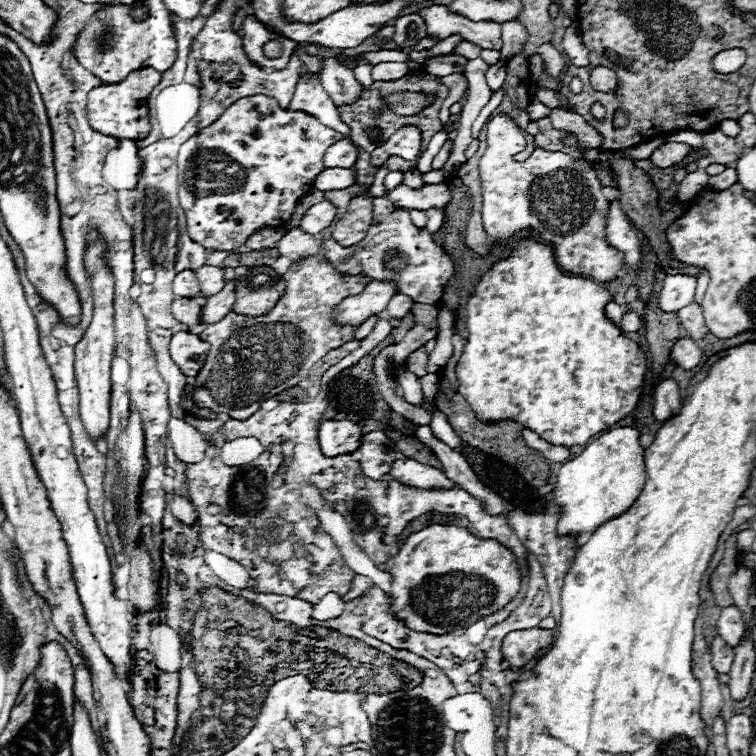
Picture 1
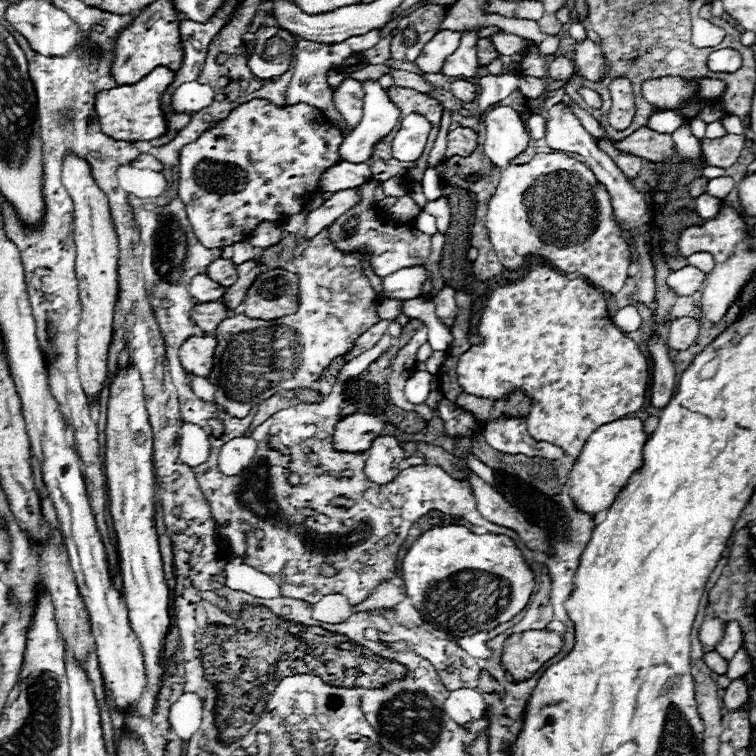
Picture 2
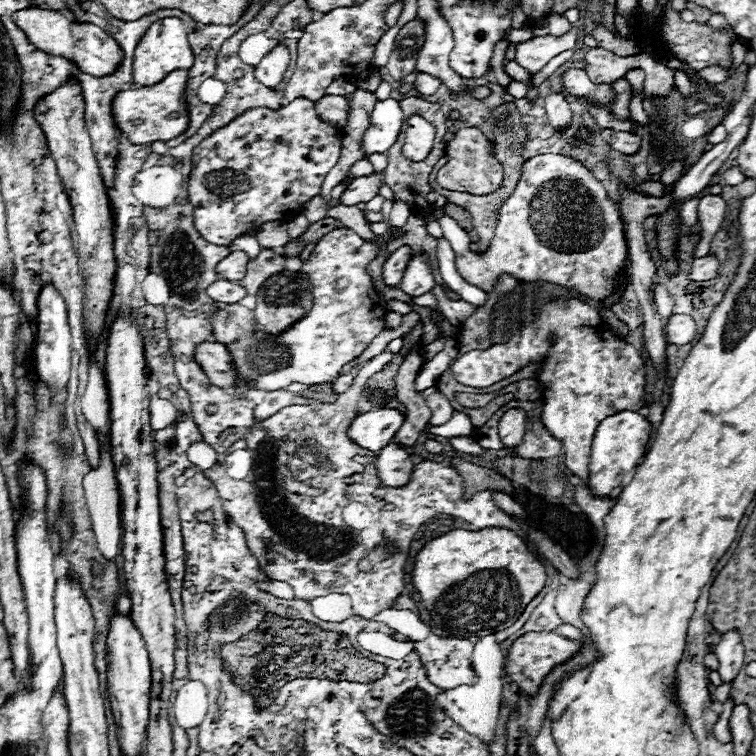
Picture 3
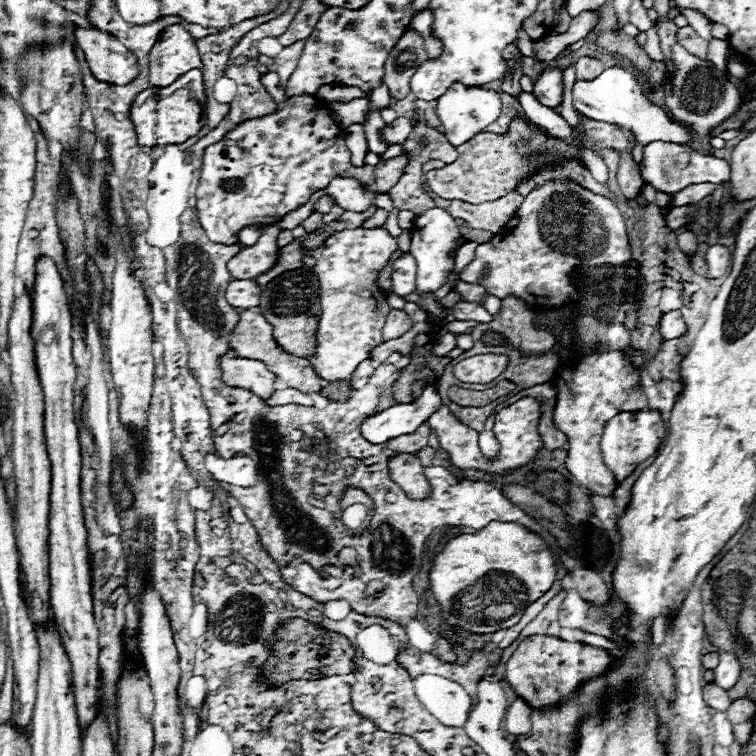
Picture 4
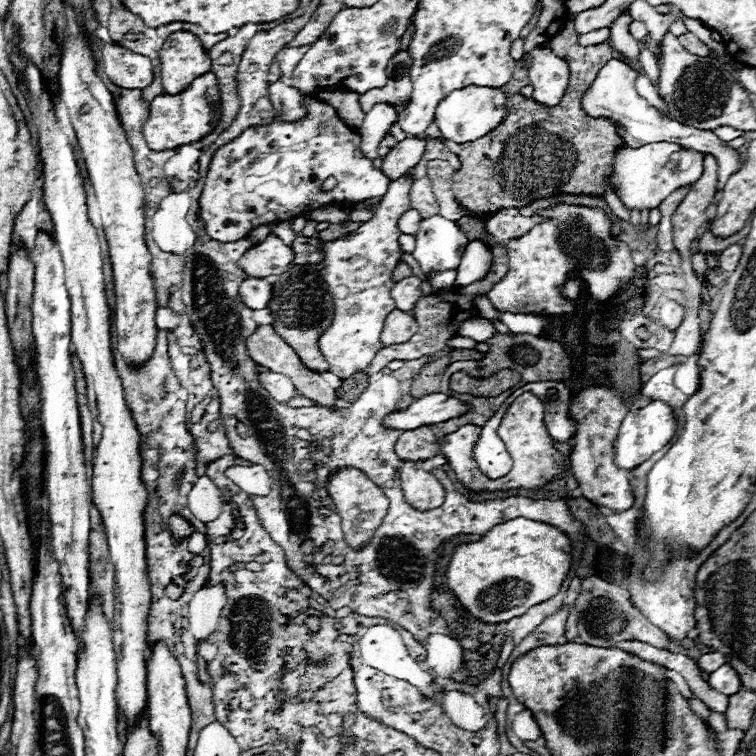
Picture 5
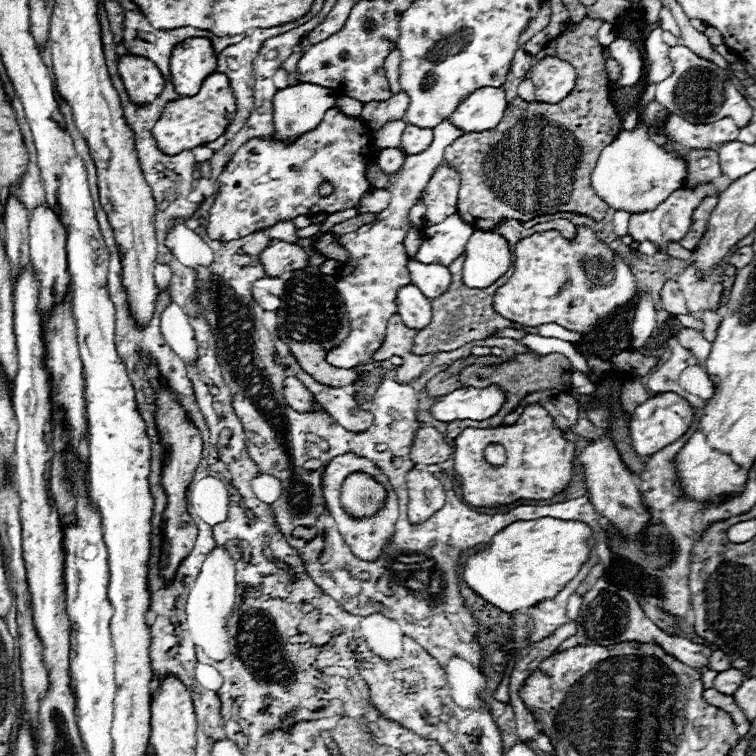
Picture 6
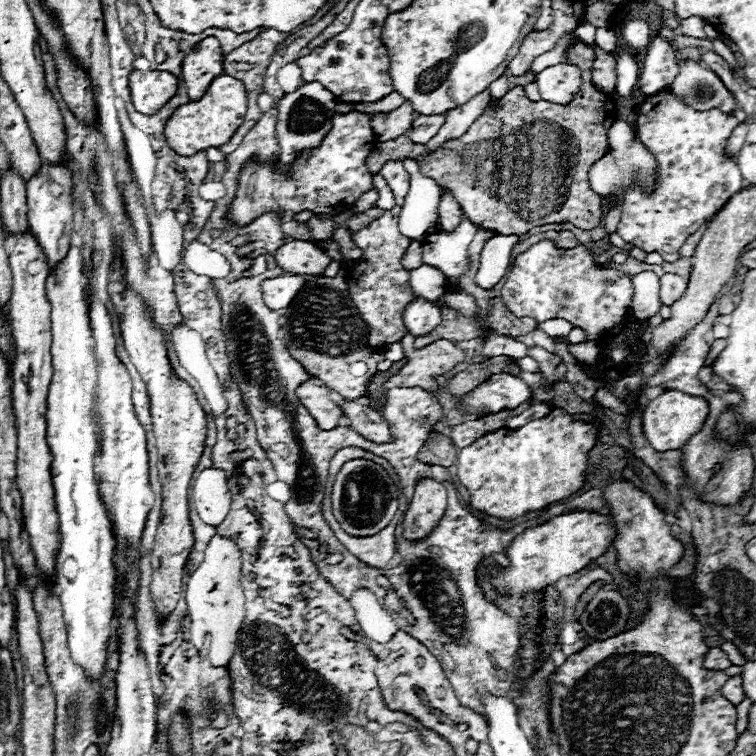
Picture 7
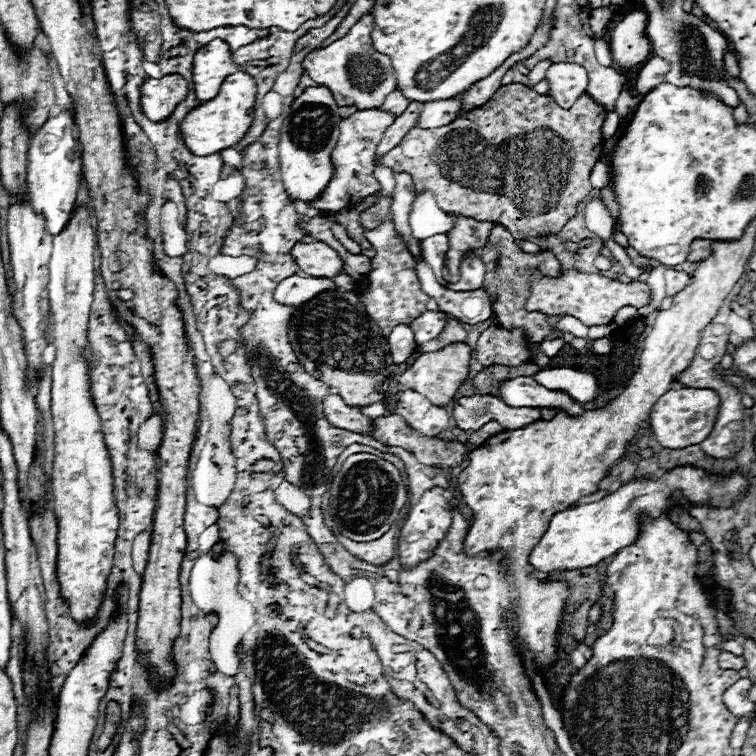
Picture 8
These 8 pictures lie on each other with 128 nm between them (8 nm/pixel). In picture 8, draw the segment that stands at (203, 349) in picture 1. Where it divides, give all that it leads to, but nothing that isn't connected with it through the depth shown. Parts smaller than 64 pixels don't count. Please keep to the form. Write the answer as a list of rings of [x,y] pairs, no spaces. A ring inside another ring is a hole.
[[[330,394],[324,400],[324,414],[330,420],[330,424],[352,430],[352,432],[362,432],[362,434],[372,434],[374,432],[374,420],[366,414],[362,414],[358,408],[348,406],[340,396]]]

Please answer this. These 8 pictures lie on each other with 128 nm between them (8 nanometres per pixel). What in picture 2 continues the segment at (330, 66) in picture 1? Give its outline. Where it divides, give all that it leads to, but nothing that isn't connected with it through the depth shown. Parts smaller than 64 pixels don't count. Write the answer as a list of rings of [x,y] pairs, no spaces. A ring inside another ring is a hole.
[[[352,78],[344,80],[338,90],[334,90],[334,106],[338,112],[342,112],[342,118],[346,120],[346,132],[344,138],[354,132],[354,128],[362,120],[362,102],[364,102],[364,86]]]

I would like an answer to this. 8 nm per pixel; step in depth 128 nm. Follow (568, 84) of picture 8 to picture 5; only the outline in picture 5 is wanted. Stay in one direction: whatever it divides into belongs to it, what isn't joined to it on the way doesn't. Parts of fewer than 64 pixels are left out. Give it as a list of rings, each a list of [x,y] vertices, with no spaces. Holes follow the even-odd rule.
[[[536,48],[530,52],[530,84],[534,86],[534,100],[556,106],[570,82],[568,62],[558,58],[550,48]]]

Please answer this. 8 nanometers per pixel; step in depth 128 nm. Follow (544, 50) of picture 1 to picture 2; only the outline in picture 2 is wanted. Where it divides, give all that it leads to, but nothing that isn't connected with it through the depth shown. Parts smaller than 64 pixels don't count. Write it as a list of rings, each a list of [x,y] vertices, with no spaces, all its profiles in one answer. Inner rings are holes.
[[[558,56],[556,60],[552,60],[552,62],[548,64],[548,76],[550,76],[552,80],[570,82],[574,74],[576,74],[576,72],[574,72],[572,60],[568,60],[568,58],[564,58],[564,56]]]

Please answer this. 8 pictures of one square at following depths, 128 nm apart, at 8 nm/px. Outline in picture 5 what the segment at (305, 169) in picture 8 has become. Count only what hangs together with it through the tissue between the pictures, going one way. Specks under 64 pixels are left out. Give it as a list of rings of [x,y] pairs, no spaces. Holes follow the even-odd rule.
[[[284,82],[270,84],[268,92],[278,120],[290,122],[290,120],[302,120],[302,116],[306,116],[306,108],[302,106],[302,100],[308,98],[308,94],[300,94],[296,92],[296,88],[286,86]]]

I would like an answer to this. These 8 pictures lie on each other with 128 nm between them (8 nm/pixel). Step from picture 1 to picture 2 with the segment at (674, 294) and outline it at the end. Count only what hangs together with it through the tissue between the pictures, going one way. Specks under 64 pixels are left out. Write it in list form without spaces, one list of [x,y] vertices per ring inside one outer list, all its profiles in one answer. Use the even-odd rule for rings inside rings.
[[[686,266],[686,268],[682,268],[682,270],[672,272],[666,282],[668,282],[668,286],[670,286],[676,294],[688,296],[688,294],[696,292],[696,290],[702,286],[704,278],[706,278],[706,274],[704,274],[702,270],[698,270],[696,266]]]

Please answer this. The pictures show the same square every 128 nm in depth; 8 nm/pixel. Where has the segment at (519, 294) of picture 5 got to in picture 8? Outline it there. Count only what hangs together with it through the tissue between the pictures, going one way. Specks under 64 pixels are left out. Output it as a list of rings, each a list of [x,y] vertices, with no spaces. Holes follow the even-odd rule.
[[[568,272],[560,278],[540,278],[536,276],[532,282],[532,294],[526,302],[526,310],[538,310],[548,316],[568,312],[570,316],[578,318],[586,326],[594,324],[610,324],[616,316],[616,312],[624,306],[634,306],[642,308],[652,302],[650,288],[644,282],[630,282],[630,284],[620,284],[616,280],[610,280],[600,274],[578,274],[578,272]]]

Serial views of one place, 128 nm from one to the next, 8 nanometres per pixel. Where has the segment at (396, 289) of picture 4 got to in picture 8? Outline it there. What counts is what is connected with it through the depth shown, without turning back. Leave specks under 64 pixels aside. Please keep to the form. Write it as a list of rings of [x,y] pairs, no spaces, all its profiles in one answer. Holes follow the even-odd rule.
[[[424,312],[420,318],[416,318],[414,322],[410,322],[412,330],[414,330],[414,338],[418,344],[424,344],[428,340],[434,340],[440,336],[440,332],[444,330],[448,322],[448,314],[444,312]]]

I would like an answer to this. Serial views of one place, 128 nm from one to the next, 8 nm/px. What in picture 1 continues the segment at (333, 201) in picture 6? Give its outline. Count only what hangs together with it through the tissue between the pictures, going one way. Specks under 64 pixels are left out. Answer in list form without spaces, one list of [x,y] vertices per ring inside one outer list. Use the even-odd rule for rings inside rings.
[[[262,94],[240,98],[230,108],[226,108],[224,114],[214,124],[202,128],[202,132],[198,132],[190,140],[186,140],[180,146],[180,150],[178,150],[178,158],[176,158],[176,168],[178,168],[178,178],[180,178],[178,196],[180,196],[180,206],[182,206],[182,210],[186,214],[186,220],[188,220],[188,234],[190,234],[190,238],[194,242],[202,244],[208,250],[234,250],[234,248],[244,246],[244,242],[248,240],[248,236],[252,236],[262,226],[284,226],[290,220],[290,216],[294,214],[296,204],[304,198],[304,194],[308,194],[314,188],[314,178],[324,170],[322,168],[322,160],[324,160],[326,148],[330,148],[332,144],[336,144],[342,138],[344,136],[340,132],[322,126],[316,116],[310,116],[306,112],[294,112],[294,110],[282,108],[274,98],[268,98],[268,96],[262,96]]]

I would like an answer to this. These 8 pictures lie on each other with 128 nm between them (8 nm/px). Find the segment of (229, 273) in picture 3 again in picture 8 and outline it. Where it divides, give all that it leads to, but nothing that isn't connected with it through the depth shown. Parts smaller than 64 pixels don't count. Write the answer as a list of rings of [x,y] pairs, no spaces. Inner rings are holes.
[[[322,242],[296,244],[292,248],[292,256],[298,262],[300,270],[310,276],[334,278],[334,276],[340,276],[344,270],[344,262],[338,256],[338,252]]]

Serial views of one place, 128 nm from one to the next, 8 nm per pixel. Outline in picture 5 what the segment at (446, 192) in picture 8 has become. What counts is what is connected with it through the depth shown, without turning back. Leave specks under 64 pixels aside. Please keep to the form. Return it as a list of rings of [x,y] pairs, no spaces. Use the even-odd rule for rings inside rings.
[[[568,20],[562,30],[548,40],[548,48],[570,66],[570,86],[558,106],[538,104],[516,94],[510,102],[510,114],[496,130],[466,144],[444,142],[462,162],[462,168],[454,172],[452,192],[468,212],[486,216],[508,208],[520,210],[532,200],[556,194],[604,196],[598,174],[606,176],[610,172],[612,152],[624,146],[624,140],[618,136],[612,120],[592,118],[582,110],[582,96],[596,80],[600,68],[614,58],[614,50],[608,44],[580,46],[578,36],[574,22]]]

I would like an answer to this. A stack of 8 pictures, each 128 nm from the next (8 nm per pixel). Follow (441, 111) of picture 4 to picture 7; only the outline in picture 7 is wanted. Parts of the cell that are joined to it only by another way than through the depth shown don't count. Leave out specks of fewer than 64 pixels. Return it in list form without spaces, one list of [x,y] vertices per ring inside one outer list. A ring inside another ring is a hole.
[[[502,74],[498,80],[494,80],[494,84],[490,84],[492,100],[494,100],[494,98],[502,98],[506,92],[508,92],[508,78]]]

